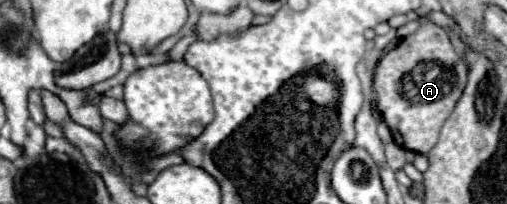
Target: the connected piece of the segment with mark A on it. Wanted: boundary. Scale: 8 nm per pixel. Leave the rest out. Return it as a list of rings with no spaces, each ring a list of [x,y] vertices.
[[[419,18],[421,26],[415,34],[403,38],[397,48],[389,50],[375,68],[373,88],[377,92],[377,108],[389,126],[395,144],[405,150],[427,154],[439,140],[439,130],[449,118],[467,84],[467,66],[455,54],[447,32]]]

